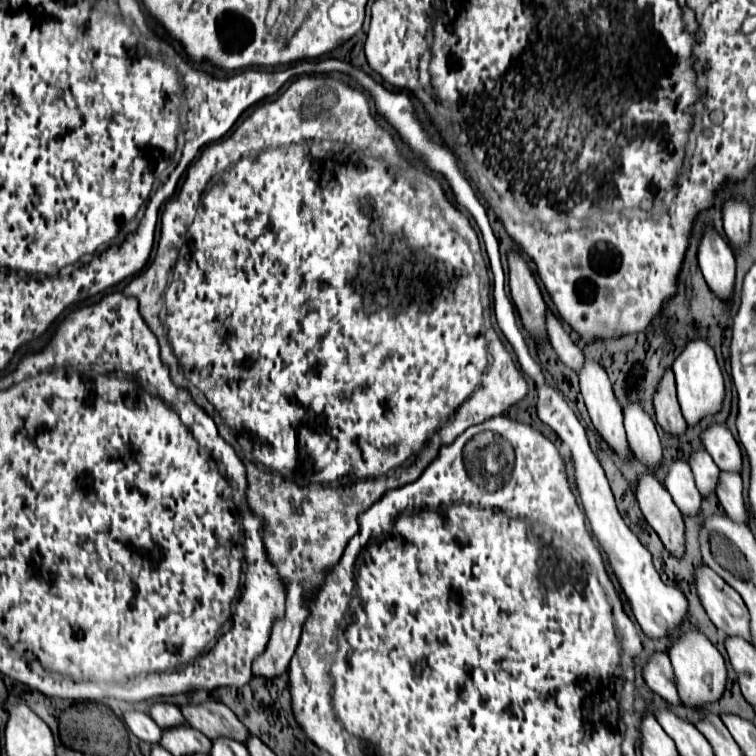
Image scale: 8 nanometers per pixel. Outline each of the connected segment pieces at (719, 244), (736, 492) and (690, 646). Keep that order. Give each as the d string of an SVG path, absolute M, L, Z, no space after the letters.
M706 230L698 250L698 264L708 288L728 304L734 296L736 260L732 248L720 238L716 230Z
M720 472L720 480L718 480L718 486L716 486L716 496L720 500L720 506L728 514L728 518L732 518L738 524L748 524L750 518L748 518L748 510L746 510L746 504L744 504L744 496L742 496L740 474Z
M682 632L672 648L670 648L670 662L674 666L674 674L678 680L678 690L684 706L700 708L702 704L718 702L726 692L728 670L722 654L712 646L712 642L702 632Z

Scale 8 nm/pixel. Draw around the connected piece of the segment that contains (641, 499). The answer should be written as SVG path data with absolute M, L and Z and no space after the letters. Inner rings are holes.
M646 472L636 490L636 500L646 522L656 530L664 548L674 556L682 558L686 552L686 532L684 532L684 516L678 506L672 502L668 490L658 482L652 472Z

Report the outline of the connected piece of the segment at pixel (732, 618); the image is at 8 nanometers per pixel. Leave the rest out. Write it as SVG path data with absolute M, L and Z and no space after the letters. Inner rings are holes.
M702 566L696 570L696 590L718 630L726 636L738 636L752 642L748 608L732 586L728 586L714 570Z

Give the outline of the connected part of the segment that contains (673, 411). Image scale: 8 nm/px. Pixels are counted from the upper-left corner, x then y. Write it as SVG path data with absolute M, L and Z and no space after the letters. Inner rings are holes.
M668 370L664 378L660 380L660 386L656 390L654 398L654 408L656 408L656 418L658 424L662 426L664 432L670 432L674 436L682 436L686 432L686 422L680 412L680 404L676 398L676 384L674 384L674 374Z

